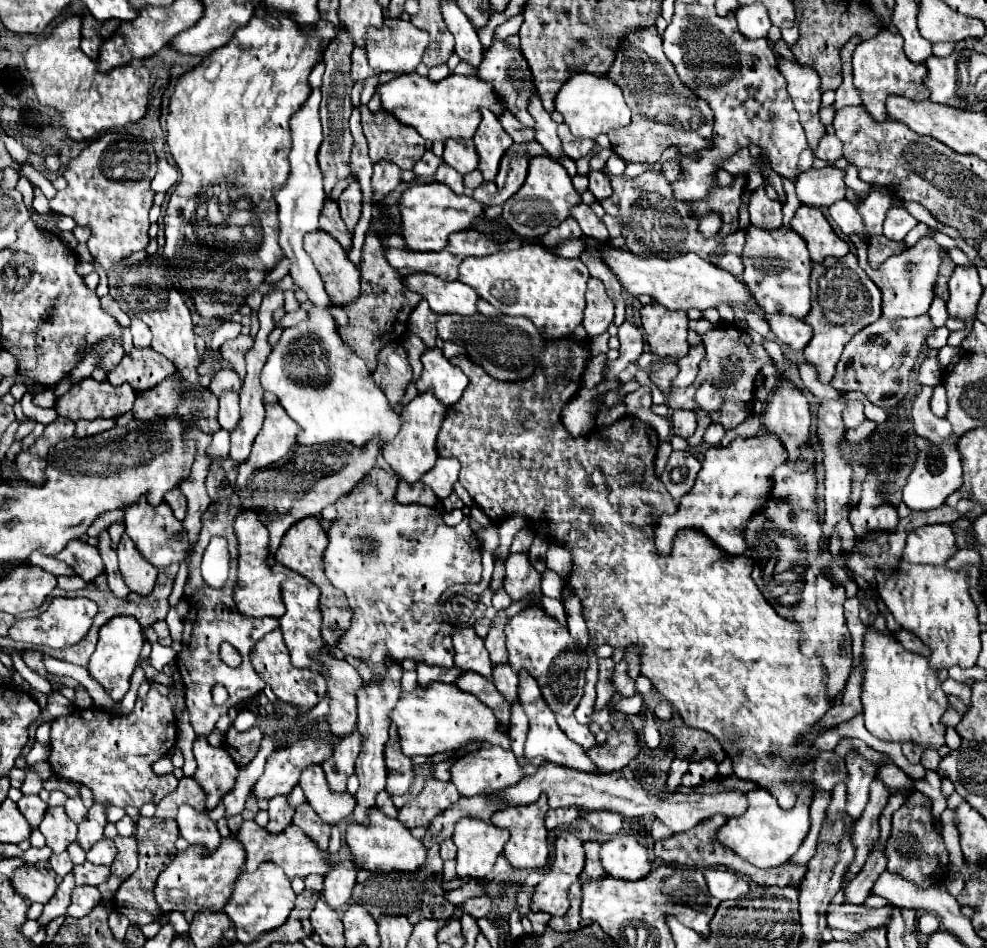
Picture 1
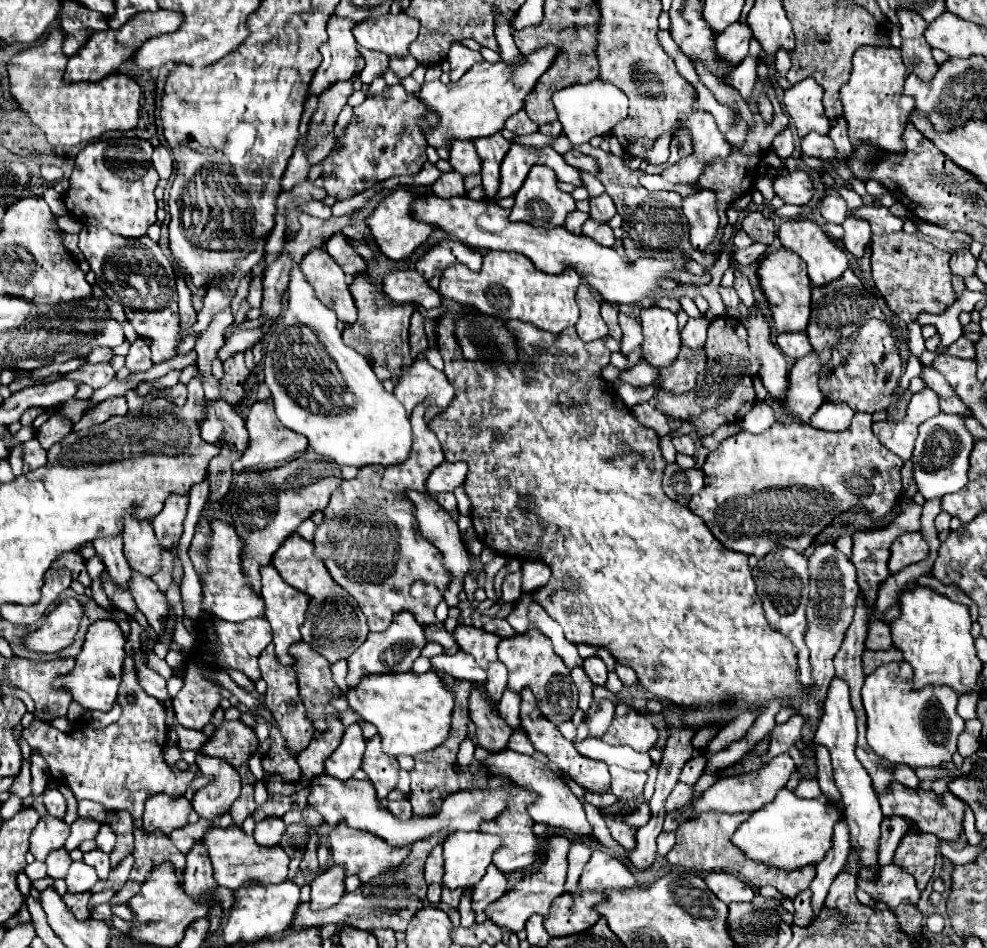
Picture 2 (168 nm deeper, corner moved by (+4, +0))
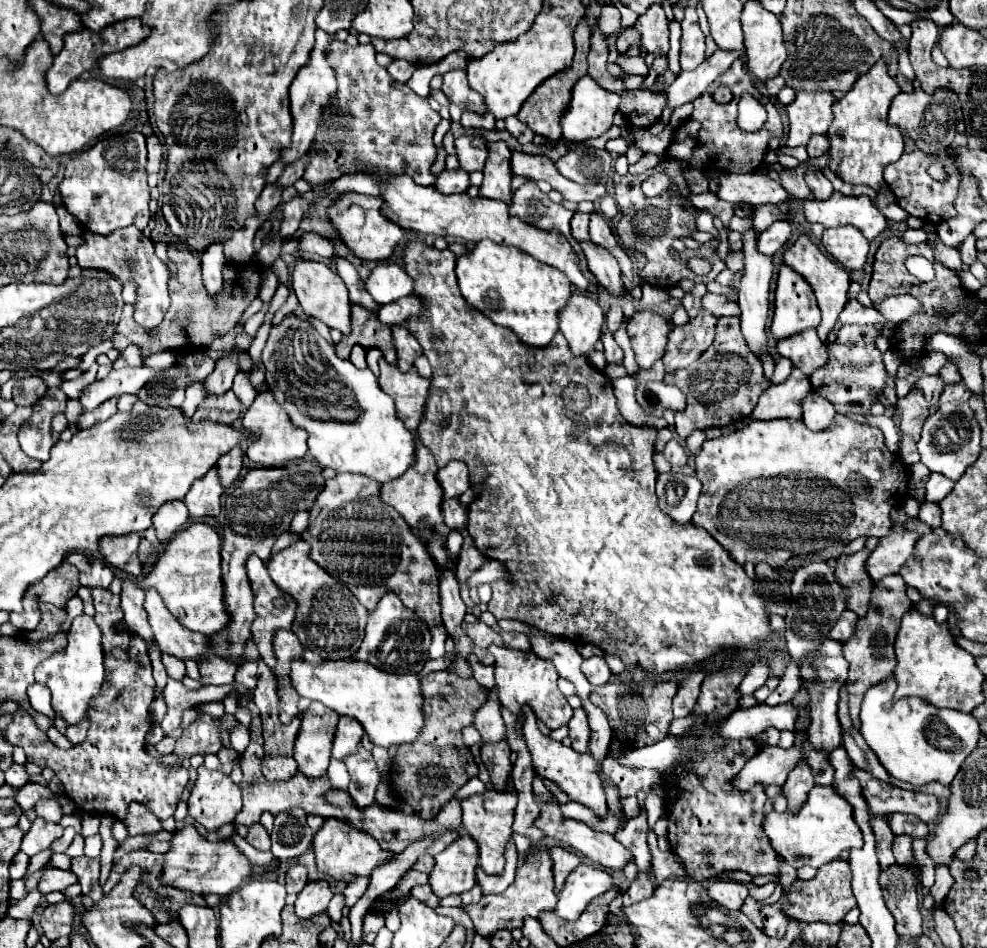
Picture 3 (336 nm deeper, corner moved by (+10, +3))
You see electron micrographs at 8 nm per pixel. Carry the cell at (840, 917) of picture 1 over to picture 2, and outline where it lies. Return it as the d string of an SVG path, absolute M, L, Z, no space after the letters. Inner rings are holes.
M806 889L804 893L798 893L798 897L794 899L794 925L798 927L808 927L814 921L814 909L810 905L810 889Z

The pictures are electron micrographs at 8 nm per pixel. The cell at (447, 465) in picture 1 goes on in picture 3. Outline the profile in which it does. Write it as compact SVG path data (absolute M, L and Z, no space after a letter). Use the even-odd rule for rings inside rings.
M448 462L438 470L438 480L444 488L444 498L460 498L470 488L470 474L464 462Z

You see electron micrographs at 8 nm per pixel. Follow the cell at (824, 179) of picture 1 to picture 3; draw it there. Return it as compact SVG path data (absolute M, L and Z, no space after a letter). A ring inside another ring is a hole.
M720 174L716 196L726 202L746 202L752 206L780 204L788 198L780 182L774 182L768 174Z

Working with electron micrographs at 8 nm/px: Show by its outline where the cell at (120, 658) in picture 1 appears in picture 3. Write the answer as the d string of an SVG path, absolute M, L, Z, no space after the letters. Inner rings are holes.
M86 614L74 618L64 652L52 654L34 672L36 682L46 684L52 690L52 708L56 716L60 716L66 724L78 724L86 716L90 698L100 692L100 686L104 682L104 650L100 638L102 632L96 626L94 618Z

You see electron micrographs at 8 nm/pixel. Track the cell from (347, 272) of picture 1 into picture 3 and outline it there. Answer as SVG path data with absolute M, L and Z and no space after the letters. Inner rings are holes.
M298 260L292 272L292 288L298 296L298 302L302 306L302 310L316 318L322 320L328 328L336 328L342 334L350 332L350 298L348 298L348 290L342 282L342 278L330 270L326 264L322 262L312 262L312 260Z

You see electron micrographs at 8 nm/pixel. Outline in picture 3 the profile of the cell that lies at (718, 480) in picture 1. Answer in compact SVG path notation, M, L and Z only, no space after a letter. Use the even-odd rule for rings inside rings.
M838 414L832 422L832 426L828 426L828 430L822 432L812 432L804 426L804 422L800 420L772 420L772 422L750 422L748 426L744 426L742 430L736 430L728 436L720 436L714 440L706 440L702 450L696 454L694 458L696 464L696 476L702 482L702 494L698 498L698 508L696 514L692 518L694 526L704 528L714 540L718 540L718 544L722 544L724 550L728 550L728 554L734 558L734 562L738 562L740 566L744 566L746 562L752 564L760 564L766 562L768 566L772 566L774 570L780 570L786 566L786 562L794 556L808 556L808 554L816 554L822 552L834 544L848 544L854 538L860 536L886 536L892 532L892 520L890 520L890 510L894 508L896 500L902 500L904 490L908 486L906 482L906 468L902 466L900 458L888 450L888 446L884 444L884 434L880 428L872 428L866 424L856 424L848 418L844 418L842 414Z

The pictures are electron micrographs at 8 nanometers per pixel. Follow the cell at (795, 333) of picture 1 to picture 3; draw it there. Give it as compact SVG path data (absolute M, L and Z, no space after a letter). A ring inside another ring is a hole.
M814 328L780 340L776 344L776 352L782 358L788 358L796 368L800 368L806 378L810 378L816 368L828 362L828 348L826 344L822 346L822 340L818 338Z

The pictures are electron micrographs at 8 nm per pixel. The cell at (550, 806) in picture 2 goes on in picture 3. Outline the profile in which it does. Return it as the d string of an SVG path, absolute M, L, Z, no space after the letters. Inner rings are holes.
M544 804L544 806L542 806L542 816L536 820L536 826L538 826L546 836L560 840L564 846L574 848L574 850L580 852L584 858L592 860L594 864L598 864L598 866L602 866L602 868L606 868L606 870L624 870L624 866L634 860L632 852L626 850L626 848L614 838L614 834L596 832L596 830L588 828L588 826L582 824L582 822L562 818L558 804Z

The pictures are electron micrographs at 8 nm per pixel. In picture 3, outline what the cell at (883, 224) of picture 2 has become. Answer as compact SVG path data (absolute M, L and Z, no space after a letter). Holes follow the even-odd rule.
M834 192L832 198L820 200L806 200L804 202L804 216L810 224L818 222L824 228L832 226L856 226L868 240L876 238L886 228L886 218L870 198L866 196L844 196Z

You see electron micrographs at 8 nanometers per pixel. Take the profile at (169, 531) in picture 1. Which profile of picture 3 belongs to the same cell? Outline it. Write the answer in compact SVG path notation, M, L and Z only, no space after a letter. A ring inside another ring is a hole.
M128 534L128 536L104 536L100 538L100 554L104 562L108 562L112 568L122 570L130 576L140 576L142 574L142 564L138 560L138 534Z

